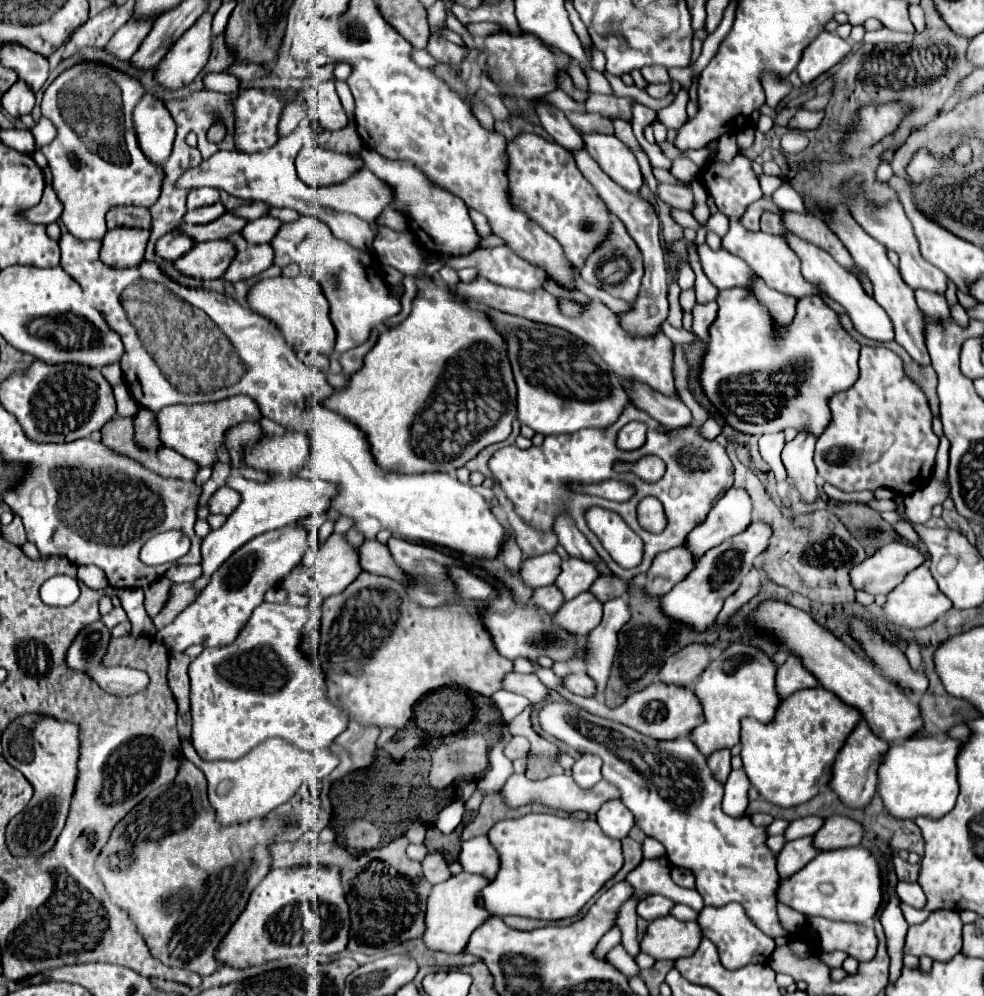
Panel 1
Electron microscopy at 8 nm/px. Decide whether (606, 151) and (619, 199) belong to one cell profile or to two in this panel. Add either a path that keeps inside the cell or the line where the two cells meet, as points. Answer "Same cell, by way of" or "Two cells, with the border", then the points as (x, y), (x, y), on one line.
Two cells, with the border (584, 148), (616, 184), (619, 184), (628, 192), (638, 193)

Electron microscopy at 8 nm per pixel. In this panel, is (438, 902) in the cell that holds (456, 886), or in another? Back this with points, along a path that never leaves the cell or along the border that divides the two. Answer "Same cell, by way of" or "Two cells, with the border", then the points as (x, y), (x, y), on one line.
Same cell, by way of (447, 896)

